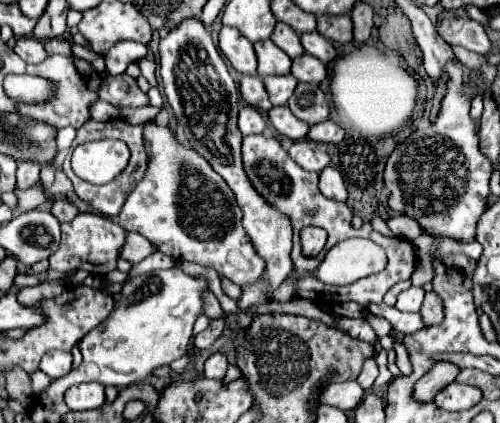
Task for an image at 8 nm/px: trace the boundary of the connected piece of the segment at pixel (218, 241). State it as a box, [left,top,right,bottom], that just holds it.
[120,122,266,286]

